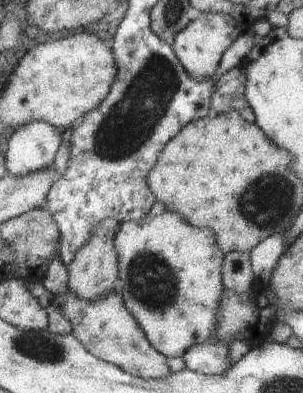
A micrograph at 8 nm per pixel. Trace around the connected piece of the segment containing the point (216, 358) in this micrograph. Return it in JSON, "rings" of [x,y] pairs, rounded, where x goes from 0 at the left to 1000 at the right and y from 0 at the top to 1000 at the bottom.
{"rings":[[[746,873],[644,878],[604,908],[620,939],[686,954],[733,954],[772,934],[766,888]]]}

